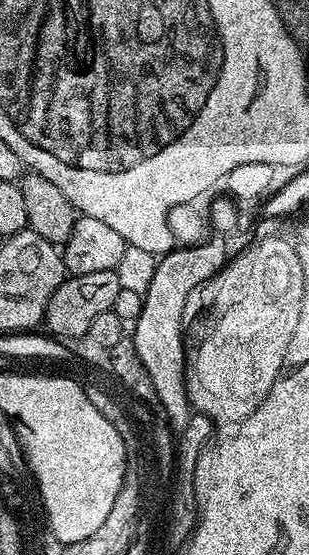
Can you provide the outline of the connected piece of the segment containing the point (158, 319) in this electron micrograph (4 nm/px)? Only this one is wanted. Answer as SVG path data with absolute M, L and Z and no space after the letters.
M213 237L195 246L176 246L157 262L153 279L143 294L141 317L133 324L133 340L137 357L167 415L167 422L176 432L189 425L193 414L191 399L187 396L187 355L183 352L183 314L187 311L187 298L203 282L214 280L228 262L229 252L222 238Z

